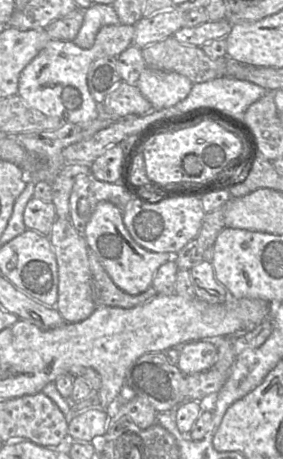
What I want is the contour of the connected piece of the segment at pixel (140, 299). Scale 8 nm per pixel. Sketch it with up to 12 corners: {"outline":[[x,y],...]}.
{"outline":[[90,250],[92,296],[97,307],[133,308],[159,294],[152,287],[127,294]]}

